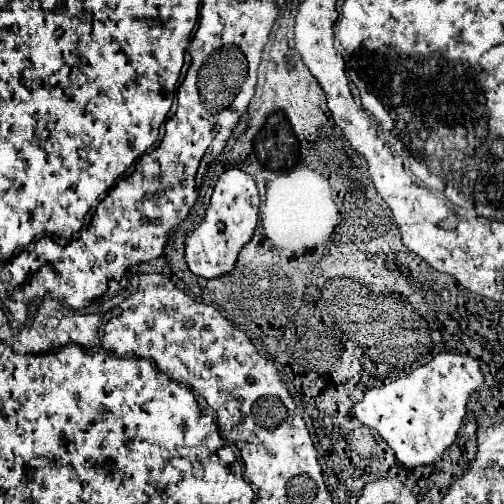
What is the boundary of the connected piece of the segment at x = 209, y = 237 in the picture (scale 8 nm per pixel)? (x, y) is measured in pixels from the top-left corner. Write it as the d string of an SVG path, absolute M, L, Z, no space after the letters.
M239 168L225 170L213 188L205 220L185 236L185 262L189 270L203 278L219 278L223 274L229 274L235 266L239 250L253 236L253 230L257 226L257 210L259 194L255 180Z

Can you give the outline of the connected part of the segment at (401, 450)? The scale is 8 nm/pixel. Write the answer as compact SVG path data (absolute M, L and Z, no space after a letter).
M443 352L407 376L369 390L355 406L355 416L381 434L403 466L415 468L431 464L455 442L467 402L483 382L485 378L477 360L465 354Z

